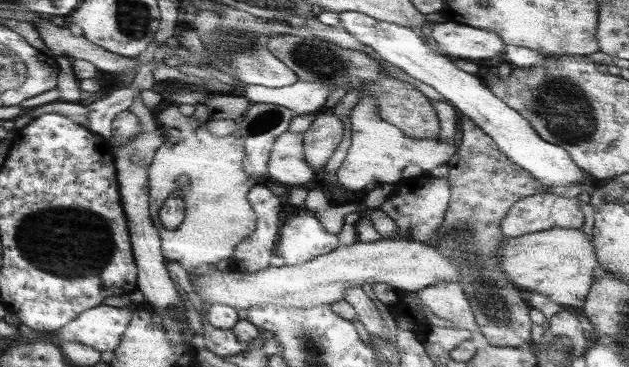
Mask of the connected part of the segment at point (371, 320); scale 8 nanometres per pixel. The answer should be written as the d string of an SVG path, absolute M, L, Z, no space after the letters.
M361 286L357 288L347 288L343 294L343 299L355 308L357 319L370 335L373 334L374 336L384 339L384 337L382 337L382 331L386 325L383 324L373 296L367 288Z

